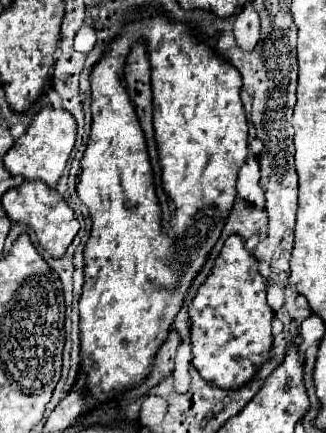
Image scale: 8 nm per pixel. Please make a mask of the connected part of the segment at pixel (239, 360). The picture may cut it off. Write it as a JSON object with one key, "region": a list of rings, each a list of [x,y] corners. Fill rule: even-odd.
{"region":[[[230,236],[224,242],[220,256],[216,258],[214,270],[208,280],[200,286],[196,298],[190,304],[190,320],[192,320],[192,366],[200,372],[206,382],[220,386],[224,390],[242,388],[252,380],[252,376],[260,370],[260,366],[268,360],[272,350],[272,318],[274,312],[266,302],[266,278],[256,270],[256,258],[252,252],[244,248],[244,240],[240,236]]]}

